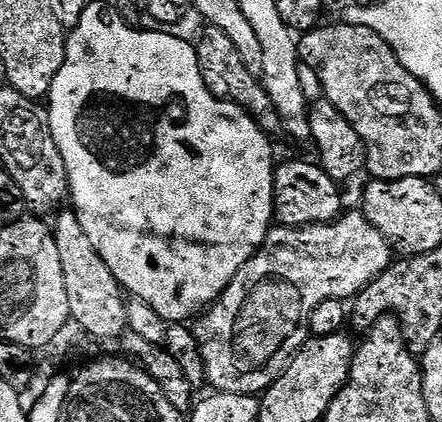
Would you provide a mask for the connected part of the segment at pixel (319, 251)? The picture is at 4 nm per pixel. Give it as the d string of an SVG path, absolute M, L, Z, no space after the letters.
M347 210L345 213L333 219L330 223L313 223L310 227L283 227L281 225L271 226L270 232L266 234L266 240L262 242L261 247L254 252L254 255L245 265L238 270L236 277L232 277L230 284L224 289L224 293L219 299L211 303L206 308L204 314L193 324L192 330L196 341L200 345L202 360L206 366L206 383L209 384L215 392L236 393L237 395L261 396L266 390L277 381L278 376L286 367L287 363L294 358L294 354L300 350L311 338L310 333L310 314L320 301L325 299L349 300L357 296L358 292L363 291L373 279L379 279L389 269L392 262L392 248L388 240L380 233L380 229L373 227L370 222L363 217L361 210Z

